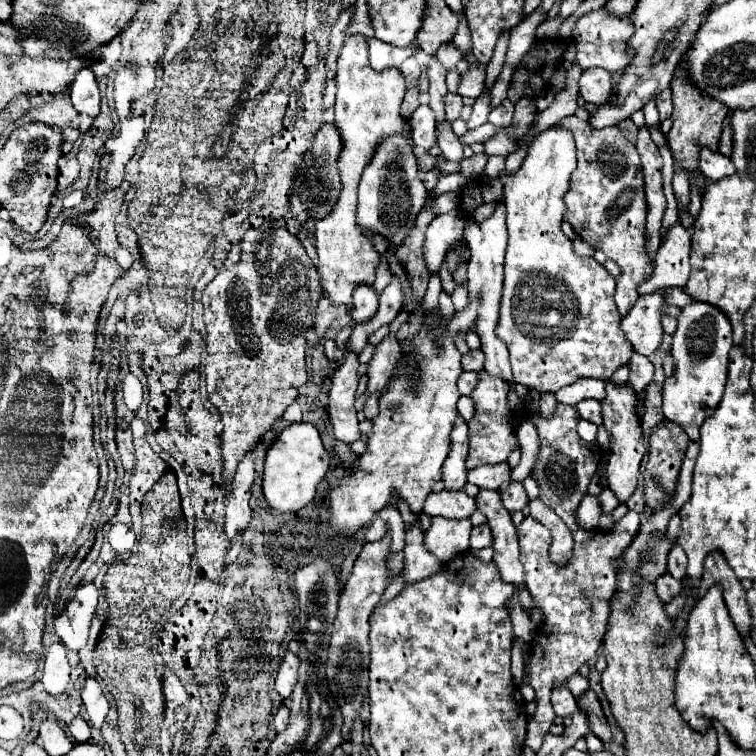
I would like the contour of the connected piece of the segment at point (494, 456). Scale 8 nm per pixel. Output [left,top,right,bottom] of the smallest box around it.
[467,370,525,468]

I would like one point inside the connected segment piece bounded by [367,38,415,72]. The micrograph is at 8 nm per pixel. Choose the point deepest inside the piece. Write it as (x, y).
(381, 56)

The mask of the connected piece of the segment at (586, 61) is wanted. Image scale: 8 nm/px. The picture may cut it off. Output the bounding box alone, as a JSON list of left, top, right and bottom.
[573,10,631,72]

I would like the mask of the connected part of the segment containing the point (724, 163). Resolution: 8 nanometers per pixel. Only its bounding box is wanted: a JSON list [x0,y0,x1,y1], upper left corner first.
[699,148,735,180]

